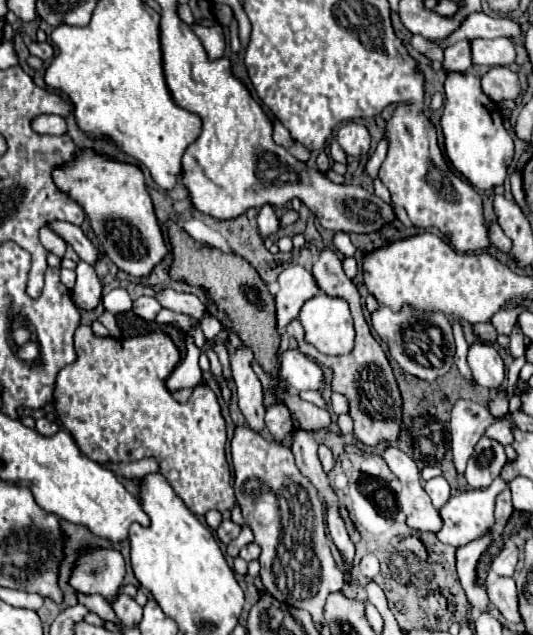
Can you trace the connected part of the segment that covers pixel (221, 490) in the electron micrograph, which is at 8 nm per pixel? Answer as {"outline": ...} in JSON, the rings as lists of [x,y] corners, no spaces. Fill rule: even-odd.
{"outline":[[[79,326],[75,332],[75,350],[77,360],[57,374],[55,408],[63,426],[73,434],[83,454],[99,464],[137,462],[151,456],[159,464],[159,474],[165,476],[175,494],[195,516],[205,516],[209,510],[233,510],[235,492],[225,456],[227,426],[219,400],[207,384],[195,386],[187,404],[179,404],[171,396],[165,382],[181,360],[181,352],[173,340],[165,332],[149,332],[133,338],[99,338],[91,332],[91,326]]]}

